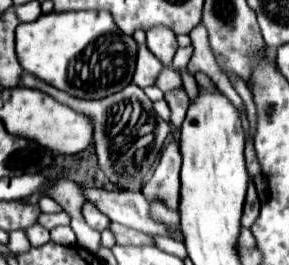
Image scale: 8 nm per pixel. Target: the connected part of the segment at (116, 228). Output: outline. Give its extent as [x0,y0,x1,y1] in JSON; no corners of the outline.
[109,222,153,246]

